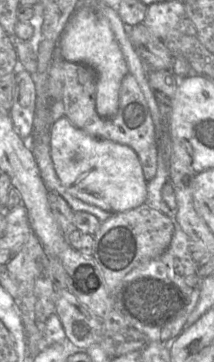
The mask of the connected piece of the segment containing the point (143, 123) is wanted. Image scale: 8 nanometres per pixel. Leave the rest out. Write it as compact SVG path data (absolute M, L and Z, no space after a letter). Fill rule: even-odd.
M64 61L62 65L62 101L65 117L78 129L101 139L111 140L131 147L140 160L146 182L152 180L157 170L157 143L155 126L145 97L133 75L127 73L119 89L119 106L112 117L102 117L96 111L98 76L88 65Z

